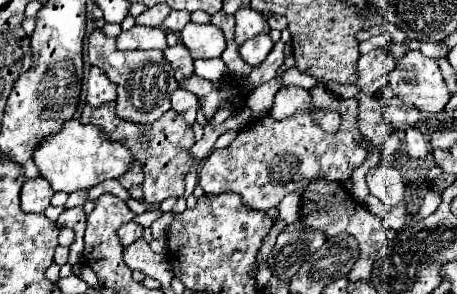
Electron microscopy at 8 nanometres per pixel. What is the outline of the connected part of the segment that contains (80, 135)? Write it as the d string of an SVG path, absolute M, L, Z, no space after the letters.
M68 119L58 133L44 137L34 147L34 163L54 191L72 193L76 189L94 187L106 179L118 179L130 167L132 153L118 141L106 139L94 125L82 125L76 119Z

